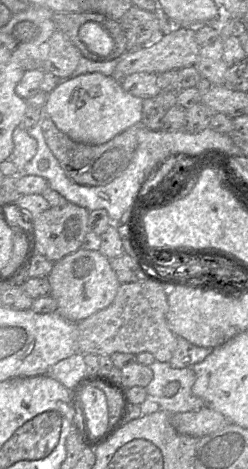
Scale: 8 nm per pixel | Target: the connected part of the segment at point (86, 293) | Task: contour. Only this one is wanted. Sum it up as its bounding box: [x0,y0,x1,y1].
[47,248,121,323]

